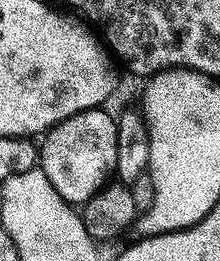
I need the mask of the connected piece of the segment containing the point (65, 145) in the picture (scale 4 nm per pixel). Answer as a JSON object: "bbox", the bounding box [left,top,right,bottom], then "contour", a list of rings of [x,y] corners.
{"bbox":[41,109,117,209],"contour":[[[107,109],[69,117],[48,131],[41,143],[41,168],[67,204],[79,209],[112,182],[117,169],[116,116]]]}

